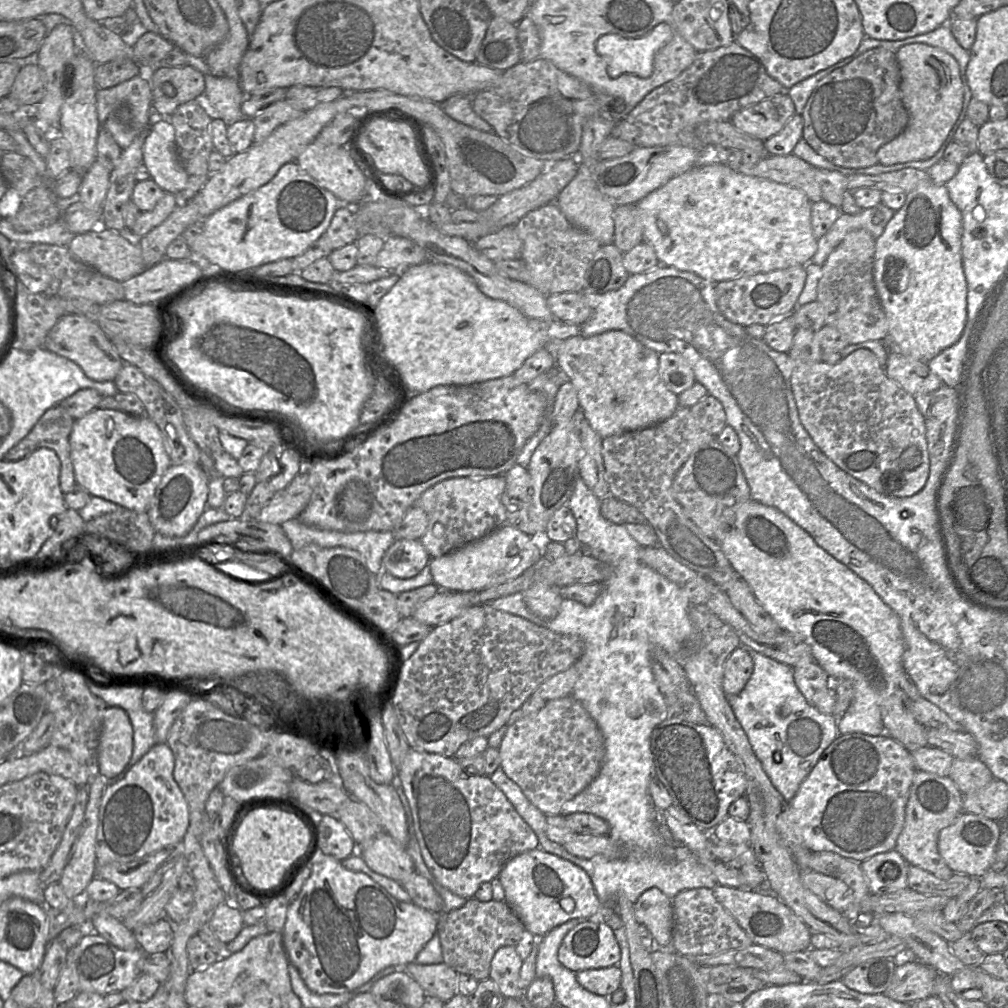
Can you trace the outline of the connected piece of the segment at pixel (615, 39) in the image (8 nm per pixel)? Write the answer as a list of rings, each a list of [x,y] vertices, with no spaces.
[[[666,22],[660,23],[640,38],[605,34],[597,40],[596,52],[606,62],[611,78],[617,78],[624,73],[647,78],[653,70],[655,54],[671,40],[672,36],[673,29]]]

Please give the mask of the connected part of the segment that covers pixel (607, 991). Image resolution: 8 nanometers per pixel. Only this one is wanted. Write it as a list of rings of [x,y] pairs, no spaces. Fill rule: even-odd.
[[[613,965],[579,971],[576,973],[576,979],[589,992],[608,997],[620,987],[621,974],[619,966]]]

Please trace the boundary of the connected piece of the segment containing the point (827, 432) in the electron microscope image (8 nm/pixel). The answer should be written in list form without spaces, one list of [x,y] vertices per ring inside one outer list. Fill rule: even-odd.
[[[858,349],[842,358],[835,364],[828,364],[823,361],[817,362],[797,362],[792,370],[790,377],[792,393],[796,402],[799,419],[801,424],[812,438],[818,448],[841,470],[851,475],[855,479],[863,482],[876,492],[887,496],[910,497],[919,492],[925,485],[929,475],[929,457],[926,443],[925,421],[916,406],[914,397],[904,390],[897,382],[890,379],[885,369],[880,365],[878,358],[869,349]],[[889,475],[900,478],[900,482],[894,483],[898,488],[887,489],[883,484],[883,479]]]

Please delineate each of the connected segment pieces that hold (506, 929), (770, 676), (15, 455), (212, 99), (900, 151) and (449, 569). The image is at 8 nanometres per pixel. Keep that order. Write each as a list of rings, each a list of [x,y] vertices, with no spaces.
[[[471,898],[461,908],[438,915],[437,933],[443,962],[458,974],[472,976],[478,981],[489,978],[495,952],[503,946],[516,947],[524,930],[524,925],[505,901],[481,902]]]
[[[743,648],[753,659],[753,673],[739,694],[728,696],[728,703],[773,786],[789,802],[823,752],[839,735],[838,718],[819,712],[806,700],[787,664],[751,648]]]
[[[61,406],[49,408],[31,431],[4,455],[4,460],[17,461],[38,448],[50,448],[60,460],[60,489],[63,494],[70,492],[76,484],[69,444],[74,421]]]
[[[206,73],[204,81],[204,92],[195,99],[212,119],[222,119],[229,126],[247,118],[241,111],[246,95],[237,78]]]
[[[924,43],[904,45],[896,52],[900,94],[909,120],[906,128],[877,151],[878,163],[893,165],[931,158],[945,142],[963,109],[964,87],[957,60],[948,52]]]
[[[505,523],[479,540],[468,543],[429,562],[434,584],[440,591],[481,591],[511,581],[544,557],[544,537],[531,537]]]

